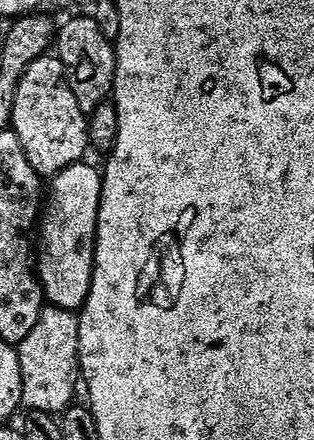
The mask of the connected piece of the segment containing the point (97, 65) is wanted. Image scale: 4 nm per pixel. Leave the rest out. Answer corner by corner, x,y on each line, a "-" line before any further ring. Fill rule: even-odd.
93,17
74,18
63,26
61,23
56,34
56,54
66,65
69,81
83,110
93,112
97,106
103,105
111,97
114,73
118,67
116,50
111,39
106,37
106,33
98,27

